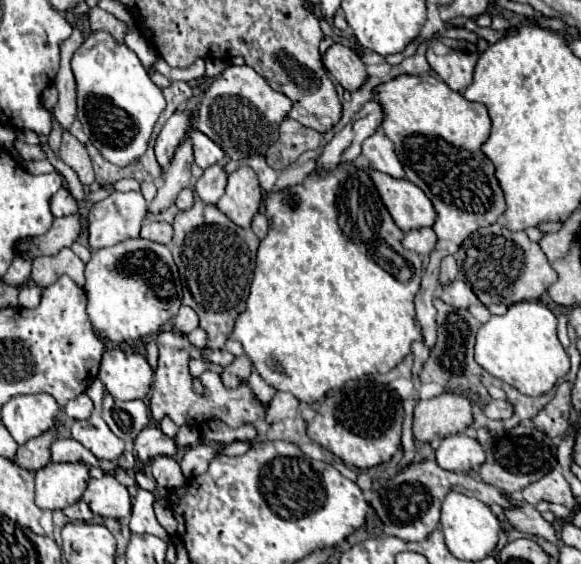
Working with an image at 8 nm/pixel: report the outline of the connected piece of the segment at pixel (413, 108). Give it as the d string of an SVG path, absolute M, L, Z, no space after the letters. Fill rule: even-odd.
M400 74L378 84L374 100L382 104L384 118L380 128L394 142L394 150L404 166L406 178L430 198L438 216L432 226L438 242L430 254L422 286L416 294L416 320L420 322L424 344L432 350L436 340L436 308L432 298L438 288L440 260L446 254L456 254L468 234L494 224L506 210L504 194L494 176L494 164L480 150L490 136L488 112L482 104L468 102L434 76Z

